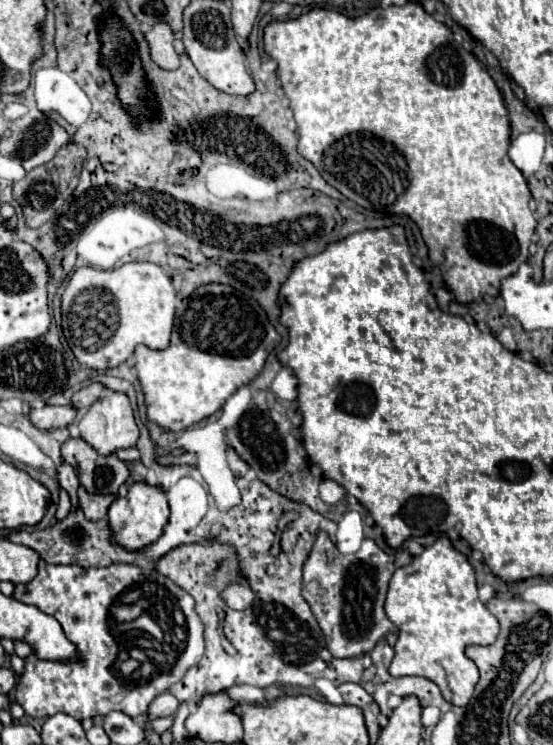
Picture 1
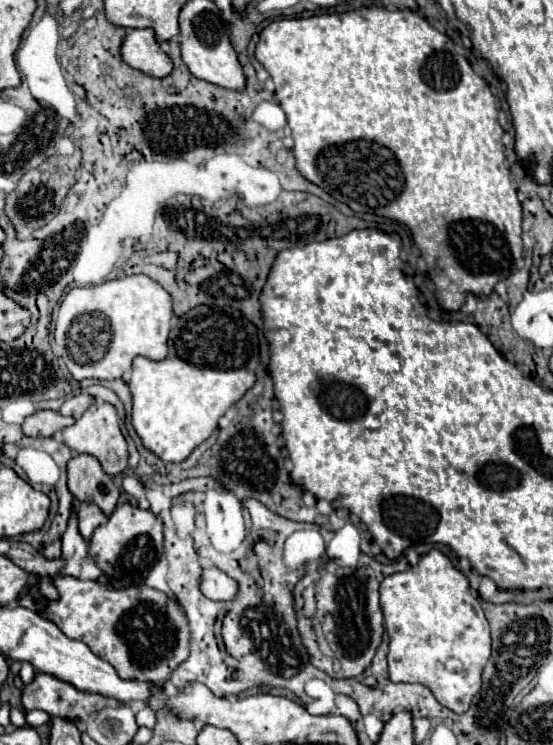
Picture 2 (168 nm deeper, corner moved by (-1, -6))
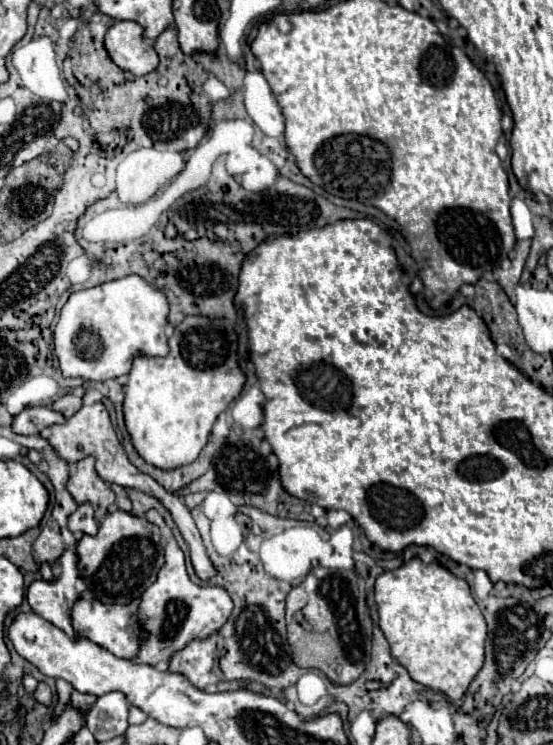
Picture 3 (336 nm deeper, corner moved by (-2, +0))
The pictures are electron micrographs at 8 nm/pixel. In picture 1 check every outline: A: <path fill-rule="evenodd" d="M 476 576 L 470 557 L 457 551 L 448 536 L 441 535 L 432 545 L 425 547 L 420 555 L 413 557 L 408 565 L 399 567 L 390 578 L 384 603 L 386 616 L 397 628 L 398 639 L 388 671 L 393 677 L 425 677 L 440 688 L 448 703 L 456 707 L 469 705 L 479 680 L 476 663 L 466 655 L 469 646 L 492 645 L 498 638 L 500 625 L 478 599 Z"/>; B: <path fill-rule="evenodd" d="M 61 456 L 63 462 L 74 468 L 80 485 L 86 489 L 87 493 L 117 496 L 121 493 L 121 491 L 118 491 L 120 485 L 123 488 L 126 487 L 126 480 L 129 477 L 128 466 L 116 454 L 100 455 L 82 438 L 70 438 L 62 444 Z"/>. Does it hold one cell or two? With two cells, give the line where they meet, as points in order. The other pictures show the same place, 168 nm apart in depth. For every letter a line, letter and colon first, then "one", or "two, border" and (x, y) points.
A: one
B: one

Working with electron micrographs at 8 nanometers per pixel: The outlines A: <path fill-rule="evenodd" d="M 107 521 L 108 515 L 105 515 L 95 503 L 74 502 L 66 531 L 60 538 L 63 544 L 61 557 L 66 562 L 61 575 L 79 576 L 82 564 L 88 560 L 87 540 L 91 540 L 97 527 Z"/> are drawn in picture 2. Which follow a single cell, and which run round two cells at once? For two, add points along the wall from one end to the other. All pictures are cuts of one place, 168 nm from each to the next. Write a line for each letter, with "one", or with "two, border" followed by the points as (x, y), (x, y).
A: two, border (79, 503), (76, 510), (78, 531), (86, 540)

